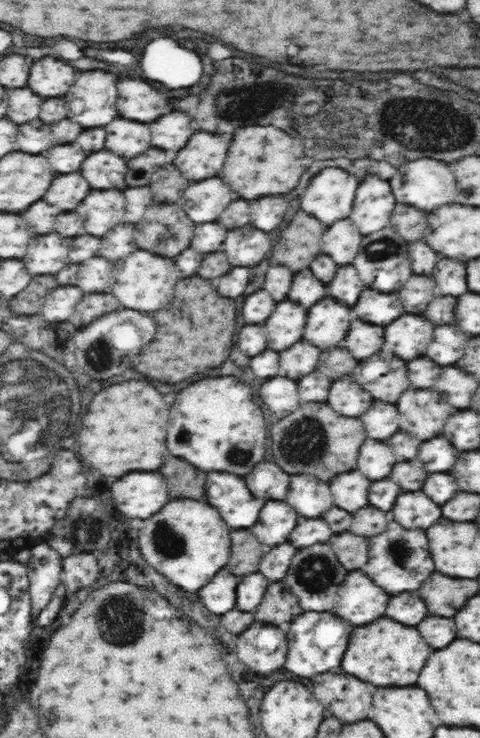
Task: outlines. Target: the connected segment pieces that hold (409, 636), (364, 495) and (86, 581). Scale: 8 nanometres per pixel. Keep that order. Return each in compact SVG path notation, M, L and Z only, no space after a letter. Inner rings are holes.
M380 618L368 626L358 626L352 632L342 668L346 674L376 686L414 686L428 654L430 646L424 644L416 628L408 628L390 618Z
M358 470L340 474L330 480L334 504L348 512L356 512L358 508L368 506L368 488L370 480Z
M93 553L68 555L63 558L62 566L62 587L70 594L80 589L80 586L90 586L98 578L98 562Z

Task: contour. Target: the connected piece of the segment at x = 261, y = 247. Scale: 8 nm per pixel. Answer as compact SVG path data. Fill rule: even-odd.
M244 226L228 232L228 238L222 250L226 252L228 262L232 266L254 266L266 258L266 254L270 252L270 246L272 246L272 240L266 232L254 226Z

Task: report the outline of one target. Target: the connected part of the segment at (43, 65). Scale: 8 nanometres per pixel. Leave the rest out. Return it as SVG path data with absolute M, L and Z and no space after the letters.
M46 56L32 64L28 86L40 96L56 98L64 96L74 84L74 80L76 80L76 70L72 66L64 64L62 60Z

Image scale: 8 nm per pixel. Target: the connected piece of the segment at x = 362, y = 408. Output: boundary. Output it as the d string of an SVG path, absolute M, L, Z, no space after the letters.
M344 376L342 380L332 384L328 404L332 404L332 408L336 408L336 412L340 412L340 416L356 416L358 418L370 408L372 396L368 392L360 390L356 382L352 382Z

